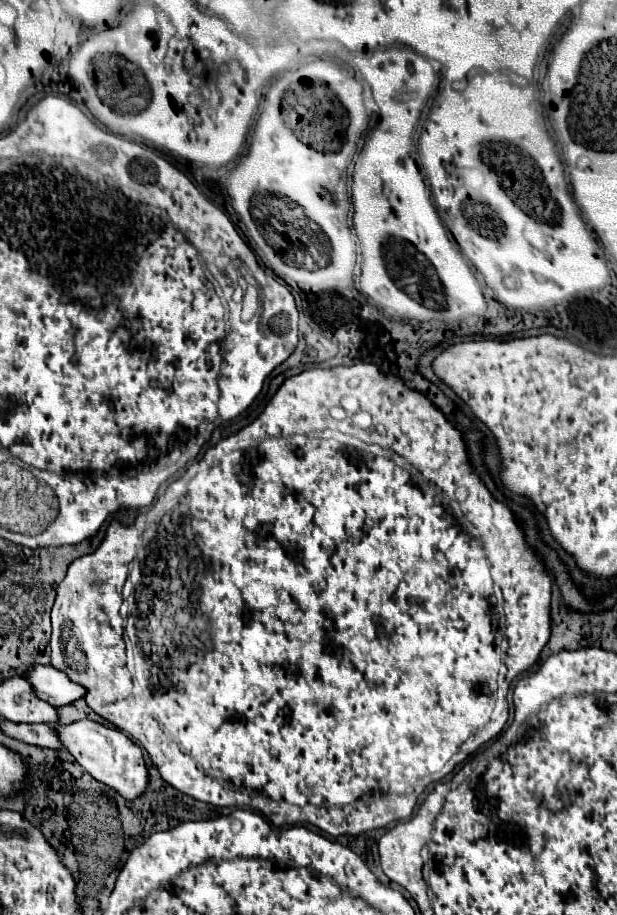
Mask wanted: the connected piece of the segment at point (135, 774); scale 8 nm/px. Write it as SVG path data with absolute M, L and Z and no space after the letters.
M77 720L71 724L49 724L55 728L63 748L73 754L73 758L99 782L105 782L113 790L121 792L127 800L133 800L145 792L147 784L147 768L143 760L143 752L137 744L133 744L121 730L107 728L93 720Z

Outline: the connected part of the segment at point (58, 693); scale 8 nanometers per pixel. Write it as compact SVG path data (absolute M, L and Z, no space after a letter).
M37 664L29 676L25 676L29 684L33 684L33 692L41 696L41 700L53 704L53 706L65 706L73 700L81 698L85 694L85 688L71 682L61 670L55 670L53 666Z

